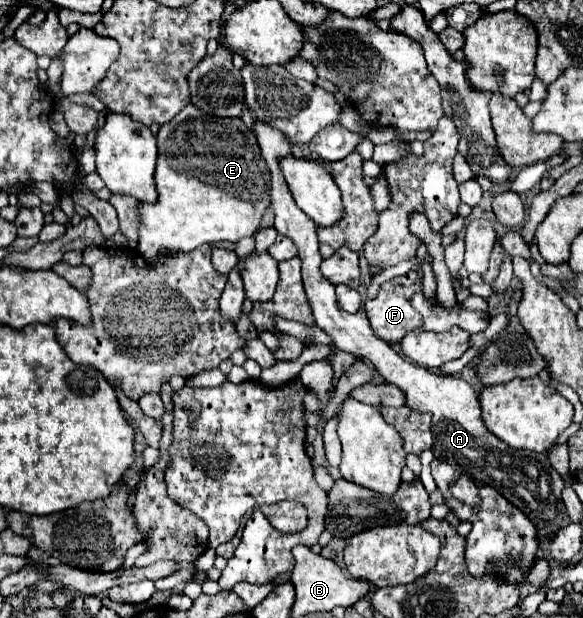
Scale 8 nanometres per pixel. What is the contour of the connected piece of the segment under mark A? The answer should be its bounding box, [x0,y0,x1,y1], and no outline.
[254,122,566,536]

